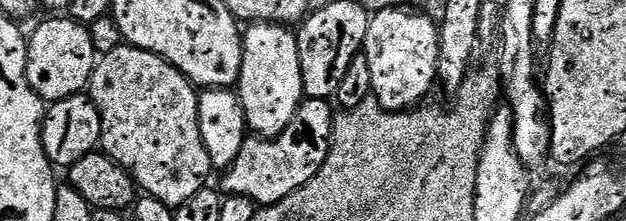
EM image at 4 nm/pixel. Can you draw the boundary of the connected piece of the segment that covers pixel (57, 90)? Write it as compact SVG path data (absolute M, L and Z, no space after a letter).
M47 20L27 42L27 77L29 86L45 102L64 100L80 95L90 85L91 75L97 63L90 27L76 20Z

